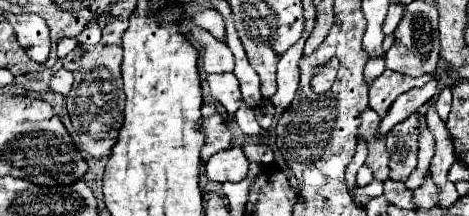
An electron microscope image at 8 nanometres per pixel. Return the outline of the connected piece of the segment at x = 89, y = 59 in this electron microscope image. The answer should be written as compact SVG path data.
M102 43L78 45L76 49L70 51L68 57L64 57L62 63L68 71L74 73L74 87L66 95L66 109L72 119L76 145L82 153L90 153L92 157L108 157L118 139L118 131L120 131L122 119L124 119L124 91L122 91L122 73L120 73L122 47L120 45L102 45Z

